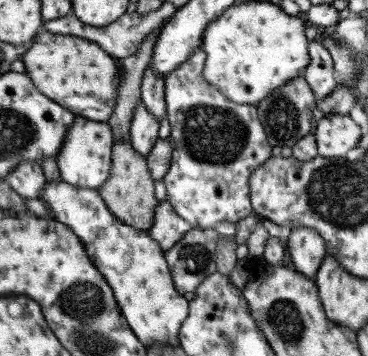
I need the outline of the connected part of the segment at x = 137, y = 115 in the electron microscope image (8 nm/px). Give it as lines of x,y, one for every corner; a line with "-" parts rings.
138,99
134,107
134,114
129,124
127,140
131,147
145,157
152,148
158,136
158,121
150,112
146,111
144,103

